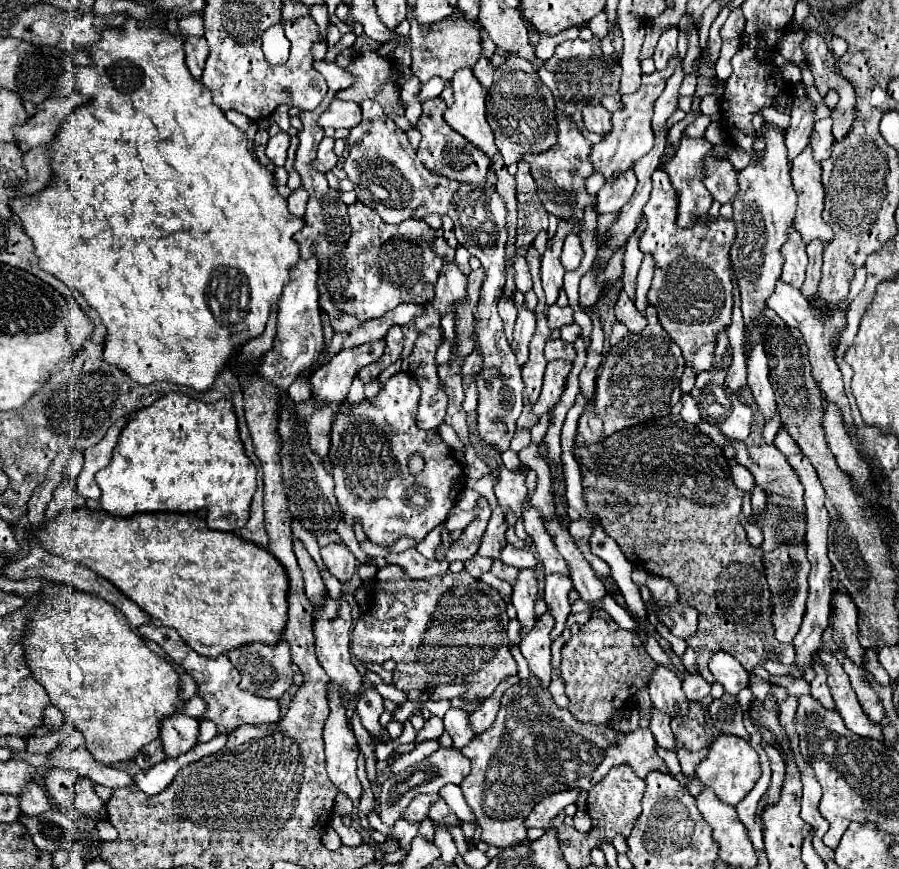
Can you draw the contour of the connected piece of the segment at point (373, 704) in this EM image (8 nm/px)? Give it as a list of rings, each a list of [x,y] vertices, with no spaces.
[[[376,689],[372,691],[366,691],[362,693],[358,705],[356,705],[358,713],[360,713],[360,719],[362,719],[362,725],[368,729],[368,733],[378,741],[378,743],[392,743],[392,737],[388,735],[386,727],[380,725],[380,715],[384,711],[384,705],[382,705],[382,697]]]

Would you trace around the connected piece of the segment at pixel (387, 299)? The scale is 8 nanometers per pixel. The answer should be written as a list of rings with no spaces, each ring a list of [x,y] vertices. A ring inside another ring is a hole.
[[[360,201],[348,207],[348,215],[352,227],[350,239],[346,241],[342,255],[332,259],[330,263],[332,277],[336,277],[338,273],[344,275],[340,277],[342,293],[336,293],[332,299],[334,307],[354,315],[360,321],[368,321],[382,317],[402,303],[430,303],[442,267],[442,259],[430,247],[434,231],[424,221],[416,219],[406,219],[398,225],[390,225]]]

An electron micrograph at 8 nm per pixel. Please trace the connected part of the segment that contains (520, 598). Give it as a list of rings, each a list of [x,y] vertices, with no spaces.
[[[520,569],[518,579],[514,583],[512,605],[518,611],[518,621],[522,625],[522,637],[534,627],[534,599],[538,595],[538,579],[534,569]]]

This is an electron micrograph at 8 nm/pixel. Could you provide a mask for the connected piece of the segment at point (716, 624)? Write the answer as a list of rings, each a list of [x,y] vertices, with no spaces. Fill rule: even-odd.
[[[666,415],[662,419],[626,427],[616,431],[602,441],[592,445],[578,445],[574,439],[574,457],[582,469],[582,497],[590,513],[596,513],[604,533],[618,543],[626,559],[646,569],[648,573],[668,577],[676,587],[680,599],[688,599],[700,611],[700,627],[688,645],[702,655],[696,667],[700,675],[712,685],[712,699],[724,693],[718,687],[714,675],[708,669],[708,655],[716,651],[732,651],[740,645],[754,649],[754,659],[738,659],[748,671],[756,665],[768,661],[770,653],[778,655],[778,663],[792,665],[794,651],[792,645],[776,643],[770,623],[770,591],[766,583],[766,571],[762,565],[762,549],[756,549],[746,539],[746,527],[740,521],[744,491],[738,491],[732,483],[730,463],[724,459],[722,449],[702,431],[696,431],[694,425],[682,421],[680,415]],[[622,503],[630,503],[632,509],[626,513],[612,511]]]

